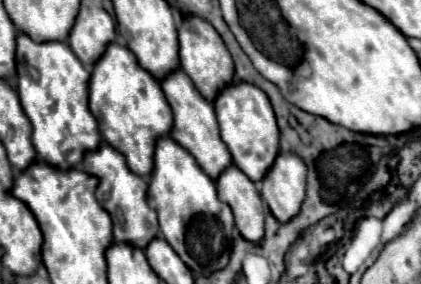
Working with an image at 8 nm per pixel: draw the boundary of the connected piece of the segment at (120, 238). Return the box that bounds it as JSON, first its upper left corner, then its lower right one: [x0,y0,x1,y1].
[80,145,160,249]

